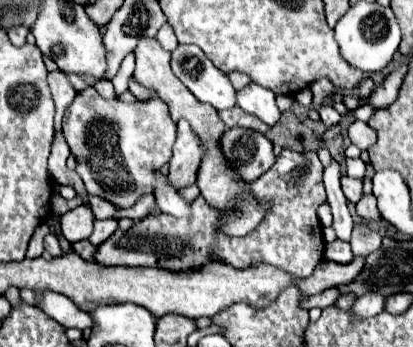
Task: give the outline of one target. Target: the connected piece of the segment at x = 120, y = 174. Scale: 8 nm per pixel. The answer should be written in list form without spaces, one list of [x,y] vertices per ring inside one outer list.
[[[94,88],[76,94],[64,112],[62,128],[86,192],[106,198],[118,210],[130,208],[140,196],[154,192],[154,170],[168,164],[176,140],[176,124],[168,116],[168,106],[158,98],[126,104],[118,98],[104,100]]]

